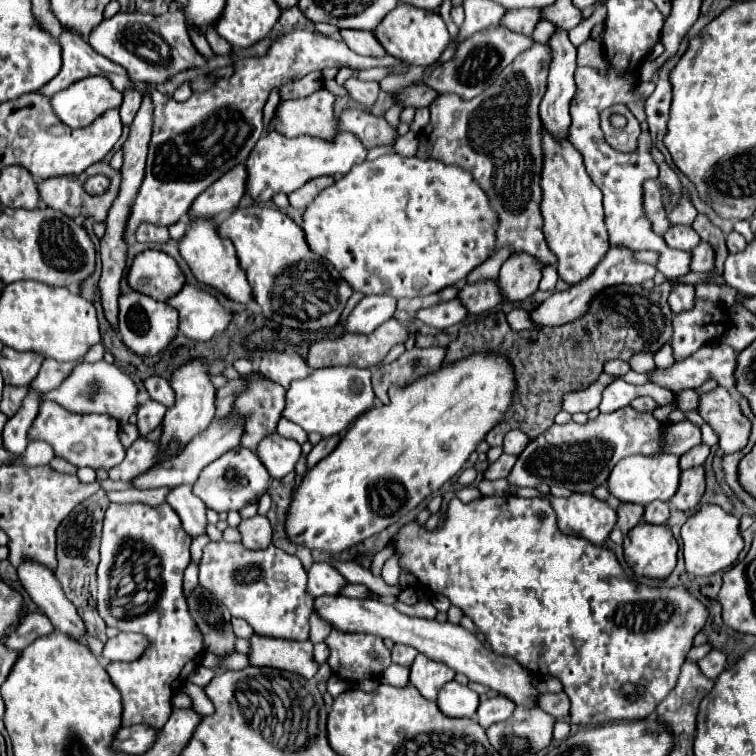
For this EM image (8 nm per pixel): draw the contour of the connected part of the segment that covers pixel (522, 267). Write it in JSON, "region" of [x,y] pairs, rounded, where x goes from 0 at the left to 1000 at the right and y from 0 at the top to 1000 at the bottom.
{"region":[[[696,333],[677,336],[661,354],[661,381],[667,389],[667,397],[693,397],[704,392],[712,384],[712,373],[717,368],[714,344]]]}

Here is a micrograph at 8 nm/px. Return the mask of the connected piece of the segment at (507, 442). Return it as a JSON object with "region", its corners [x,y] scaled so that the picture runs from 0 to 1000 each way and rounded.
{"region":[[[672,571],[667,577],[667,598],[685,603],[698,590],[698,585],[701,582],[698,577],[693,577],[693,571]]]}

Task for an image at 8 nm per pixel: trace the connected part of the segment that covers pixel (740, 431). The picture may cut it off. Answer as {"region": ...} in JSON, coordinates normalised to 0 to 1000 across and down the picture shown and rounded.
{"region":[[[947,513],[944,519],[926,524],[923,545],[952,577],[950,590],[958,601],[971,601],[989,587],[995,561],[960,513]]]}

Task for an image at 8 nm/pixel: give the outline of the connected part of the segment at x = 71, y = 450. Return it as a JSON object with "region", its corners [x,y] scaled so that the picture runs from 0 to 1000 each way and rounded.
{"region":[[[58,529],[48,556],[37,569],[37,585],[42,582],[63,585],[74,606],[85,606],[101,619],[116,616],[122,622],[138,619],[143,624],[146,619],[156,616],[167,603],[156,571],[159,571],[156,556],[151,556],[143,548],[98,548],[85,542],[79,534],[69,529]]]}

